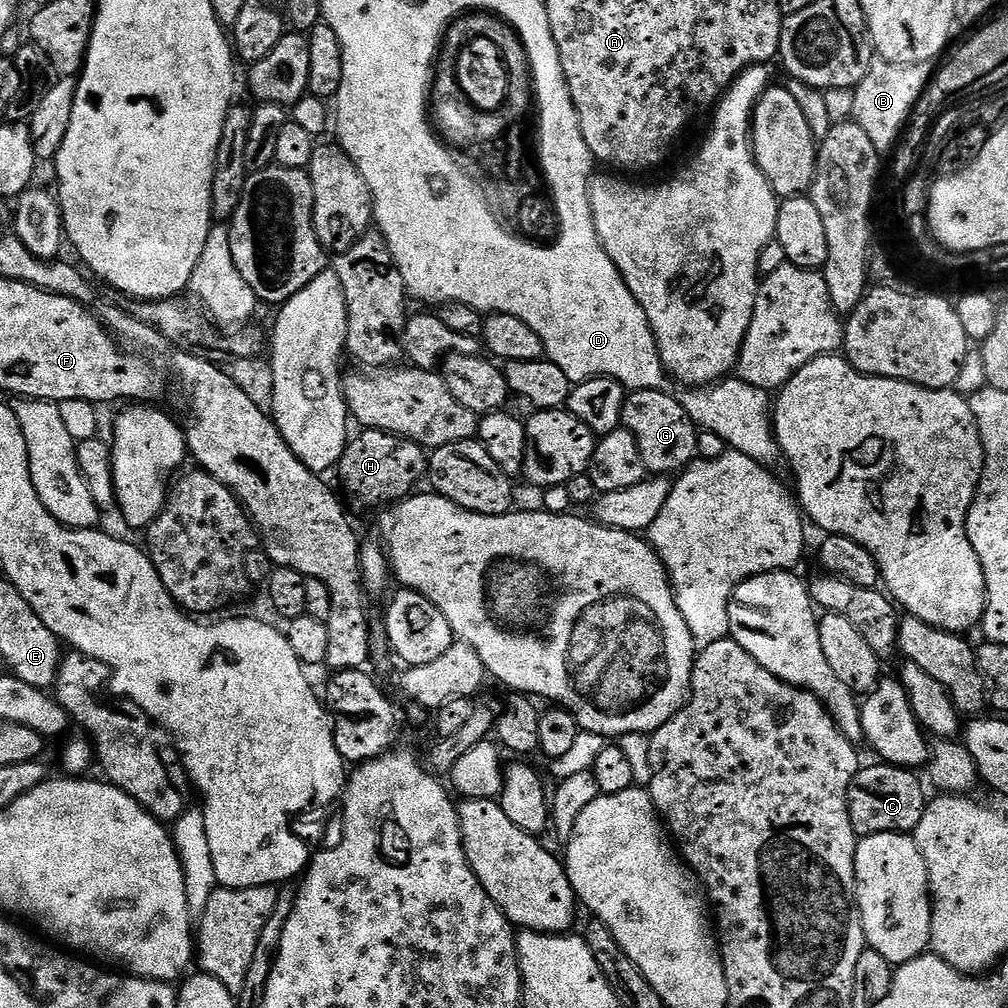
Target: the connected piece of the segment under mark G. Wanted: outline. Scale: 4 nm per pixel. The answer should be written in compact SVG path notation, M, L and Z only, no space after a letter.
M668 390L629 391L624 397L620 419L623 428L630 430L630 434L634 434L634 442L638 442L645 469L662 477L683 472L697 459L696 447L700 437L698 426L690 414L686 414L679 399L670 393Z

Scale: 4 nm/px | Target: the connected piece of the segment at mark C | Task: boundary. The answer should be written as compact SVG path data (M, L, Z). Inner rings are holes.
M875 762L861 767L856 773L854 782L850 782L848 791L848 809L850 822L854 826L857 837L874 834L915 833L918 822L922 822L922 814L928 808L929 793L924 793L925 781L919 780L917 773L911 768L898 768L894 764Z

